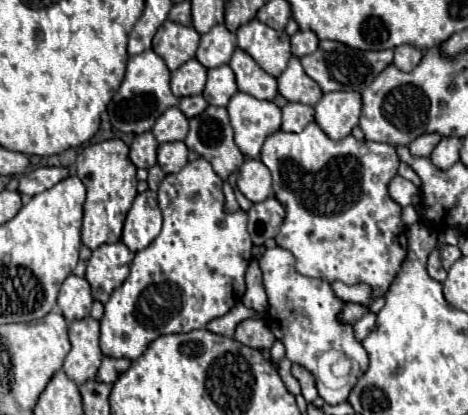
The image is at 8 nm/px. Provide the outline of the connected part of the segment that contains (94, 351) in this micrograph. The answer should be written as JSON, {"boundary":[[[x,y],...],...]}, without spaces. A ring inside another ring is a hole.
{"boundary":[[[90,316],[74,320],[68,326],[68,334],[72,350],[64,360],[64,372],[70,380],[74,380],[80,386],[82,382],[96,378],[96,372],[102,362],[102,352],[98,346],[98,336],[100,336],[98,320]]]}

